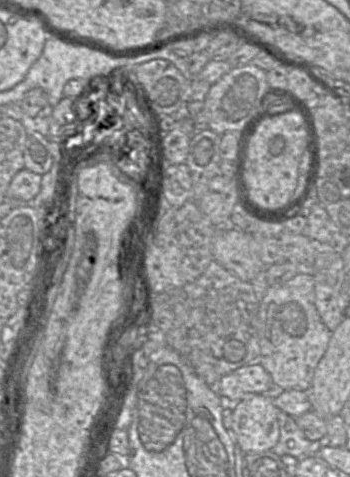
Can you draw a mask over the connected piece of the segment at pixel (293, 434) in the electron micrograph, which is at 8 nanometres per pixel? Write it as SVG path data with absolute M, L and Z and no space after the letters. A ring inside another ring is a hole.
M278 411L280 437L278 443L271 449L278 456L291 455L298 460L314 455L325 446L325 439L311 441L306 438L295 422L295 417Z

